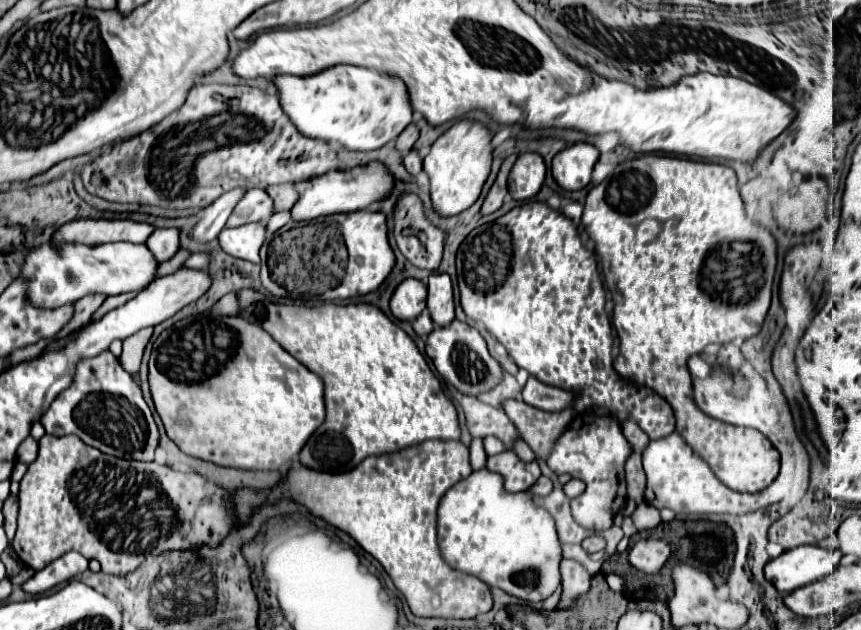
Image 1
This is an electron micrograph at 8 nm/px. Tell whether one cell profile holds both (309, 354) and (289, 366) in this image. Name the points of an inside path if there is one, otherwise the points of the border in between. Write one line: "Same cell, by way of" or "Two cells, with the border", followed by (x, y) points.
Two cells, with the border (269, 333), (298, 362), (304, 363), (306, 368), (309, 368), (322, 378), (324, 381), (324, 392)

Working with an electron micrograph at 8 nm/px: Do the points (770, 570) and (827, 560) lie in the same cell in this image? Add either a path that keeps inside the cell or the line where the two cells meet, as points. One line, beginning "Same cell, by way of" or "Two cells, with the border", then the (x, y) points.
Same cell, by way of (791, 572), (818, 567)

